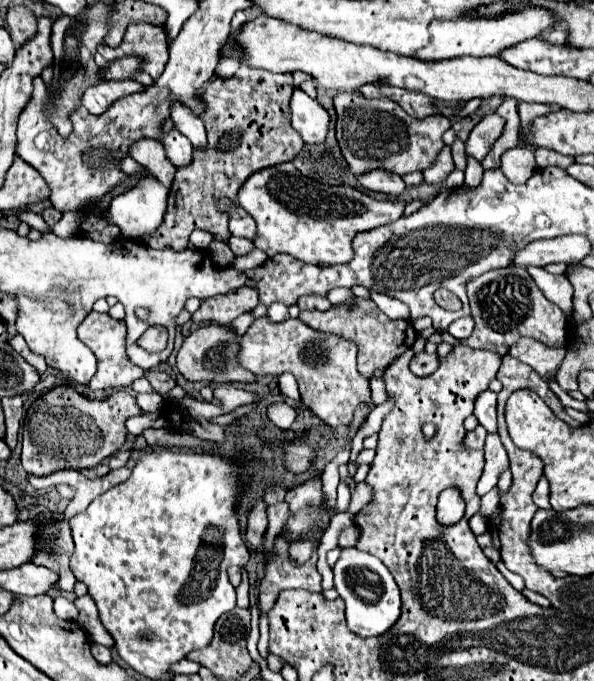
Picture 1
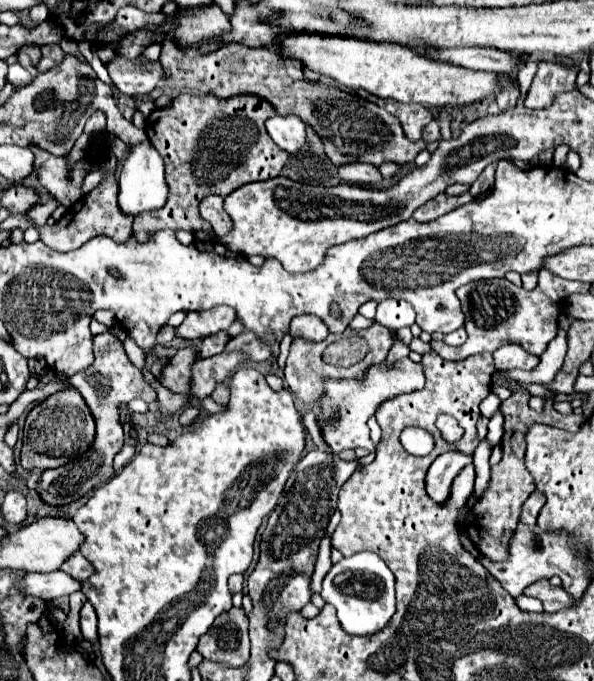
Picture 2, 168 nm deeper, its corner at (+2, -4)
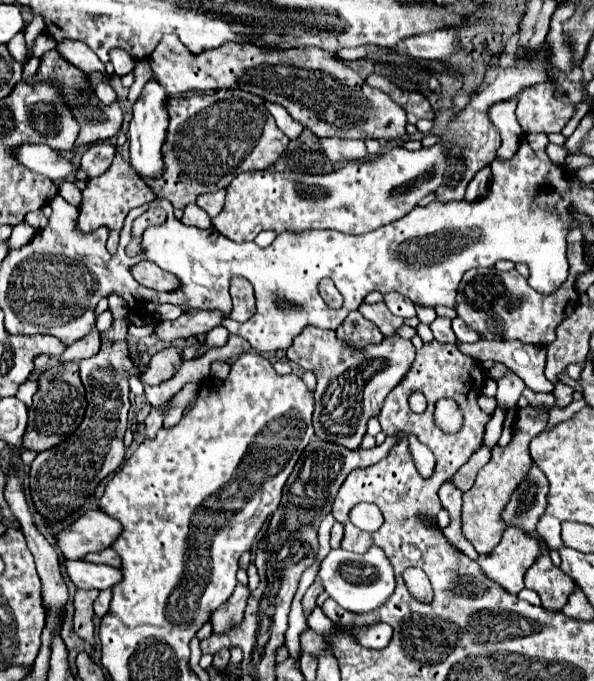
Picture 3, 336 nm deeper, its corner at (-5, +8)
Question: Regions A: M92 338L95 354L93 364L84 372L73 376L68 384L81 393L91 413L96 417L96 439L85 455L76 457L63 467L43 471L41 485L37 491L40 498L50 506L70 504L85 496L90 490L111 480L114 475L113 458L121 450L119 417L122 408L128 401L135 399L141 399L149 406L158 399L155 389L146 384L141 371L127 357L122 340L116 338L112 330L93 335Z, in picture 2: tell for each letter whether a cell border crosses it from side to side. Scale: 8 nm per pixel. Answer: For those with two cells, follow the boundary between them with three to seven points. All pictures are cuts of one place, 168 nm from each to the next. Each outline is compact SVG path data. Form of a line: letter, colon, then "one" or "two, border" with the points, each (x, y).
A: one

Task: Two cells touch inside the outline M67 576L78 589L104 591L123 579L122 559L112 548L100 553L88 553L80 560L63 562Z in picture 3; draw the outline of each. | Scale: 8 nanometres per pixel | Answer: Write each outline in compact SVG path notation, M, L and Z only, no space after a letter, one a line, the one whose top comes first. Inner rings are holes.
M108 548L100 553L88 553L83 560L95 564L107 564L108 566L115 566L115 568L121 567L122 564L122 559L112 548Z
M66 560L63 562L67 576L78 589L104 591L111 589L123 579L121 567L95 564L87 560Z

